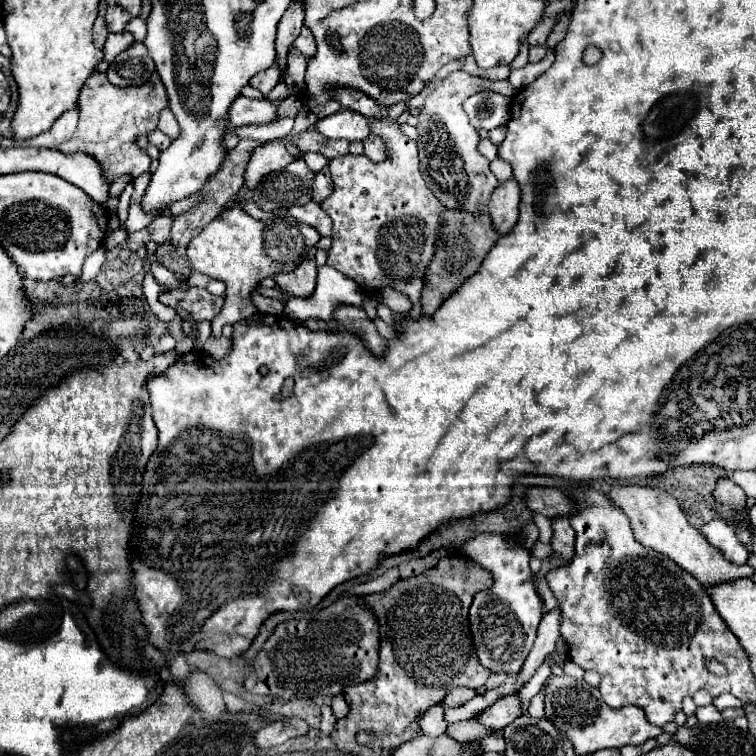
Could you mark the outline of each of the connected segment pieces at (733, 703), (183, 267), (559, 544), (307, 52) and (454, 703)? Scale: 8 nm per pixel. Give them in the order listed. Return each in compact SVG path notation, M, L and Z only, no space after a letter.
M724 693L718 697L715 697L713 699L713 705L720 711L724 710L724 708L741 708L743 706L741 701L730 693Z
M172 244L158 246L158 250L156 250L156 258L158 258L158 262L160 262L162 266L166 266L172 274L178 274L178 276L182 276L182 274L184 274L184 278L186 278L186 282L188 282L188 278L190 278L192 270L190 270L190 266L188 266L186 258L182 260L182 258L176 254L176 250L174 250L174 246L172 246Z
M554 518L552 520L554 536L552 536L552 548L556 554L560 554L564 560L570 560L574 556L574 530L566 518Z
M302 28L302 34L296 38L294 46L306 56L306 58L312 58L316 54L316 42L314 42L314 36L310 32L310 28Z
M460 687L458 690L452 690L452 692L446 696L444 704L446 704L446 706L452 706L452 708L458 708L458 706L466 704L468 700L472 700L476 694L478 694L478 692L472 690L472 688Z

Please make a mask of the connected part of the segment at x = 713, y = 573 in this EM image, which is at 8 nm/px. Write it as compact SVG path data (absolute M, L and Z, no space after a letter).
M614 486L608 494L608 498L624 510L624 514L630 518L632 530L636 540L644 544L646 548L652 548L660 554L666 554L670 560L674 560L680 568L690 572L702 586L710 588L716 584L726 584L738 578L750 578L754 574L754 568L748 564L736 566L728 562L712 544L694 528L688 524L686 516L682 514L676 498L672 498L668 492L660 488L648 488L648 486Z

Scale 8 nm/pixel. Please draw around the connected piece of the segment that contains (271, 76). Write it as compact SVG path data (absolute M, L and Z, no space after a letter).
M268 68L268 70L264 70L264 72L258 72L252 80L250 80L250 84L256 88L256 90L260 90L264 96L268 96L268 92L276 86L280 82L280 70L278 68Z

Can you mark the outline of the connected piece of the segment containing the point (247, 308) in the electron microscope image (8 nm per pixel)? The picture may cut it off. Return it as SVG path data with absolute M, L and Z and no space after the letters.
M238 204L214 218L196 238L192 238L186 252L196 272L222 280L226 284L224 305L212 320L212 336L220 336L224 324L236 324L238 320L256 314L252 292L258 288L260 280L276 276L280 270L294 270L306 256L306 252L318 244L318 240L320 234L308 224L288 218L256 220L248 216Z

